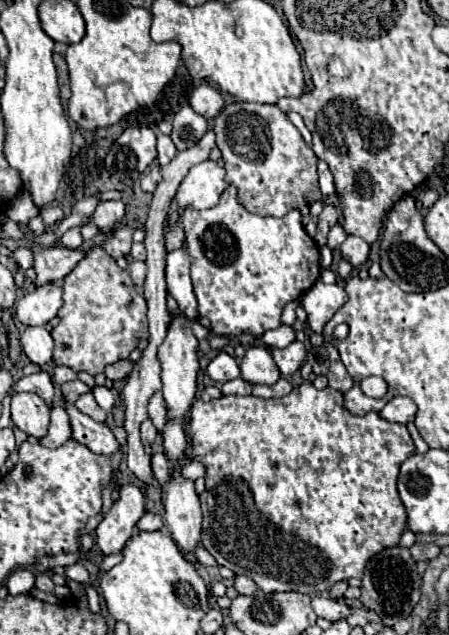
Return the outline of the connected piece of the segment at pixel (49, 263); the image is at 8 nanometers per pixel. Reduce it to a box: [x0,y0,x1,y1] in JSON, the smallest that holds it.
[31,242,91,284]

